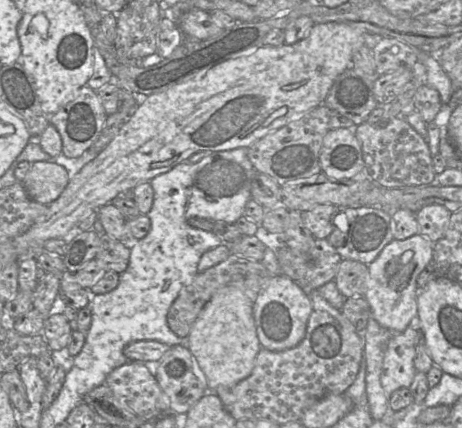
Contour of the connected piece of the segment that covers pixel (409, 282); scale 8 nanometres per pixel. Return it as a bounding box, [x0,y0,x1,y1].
[364,234,433,333]

